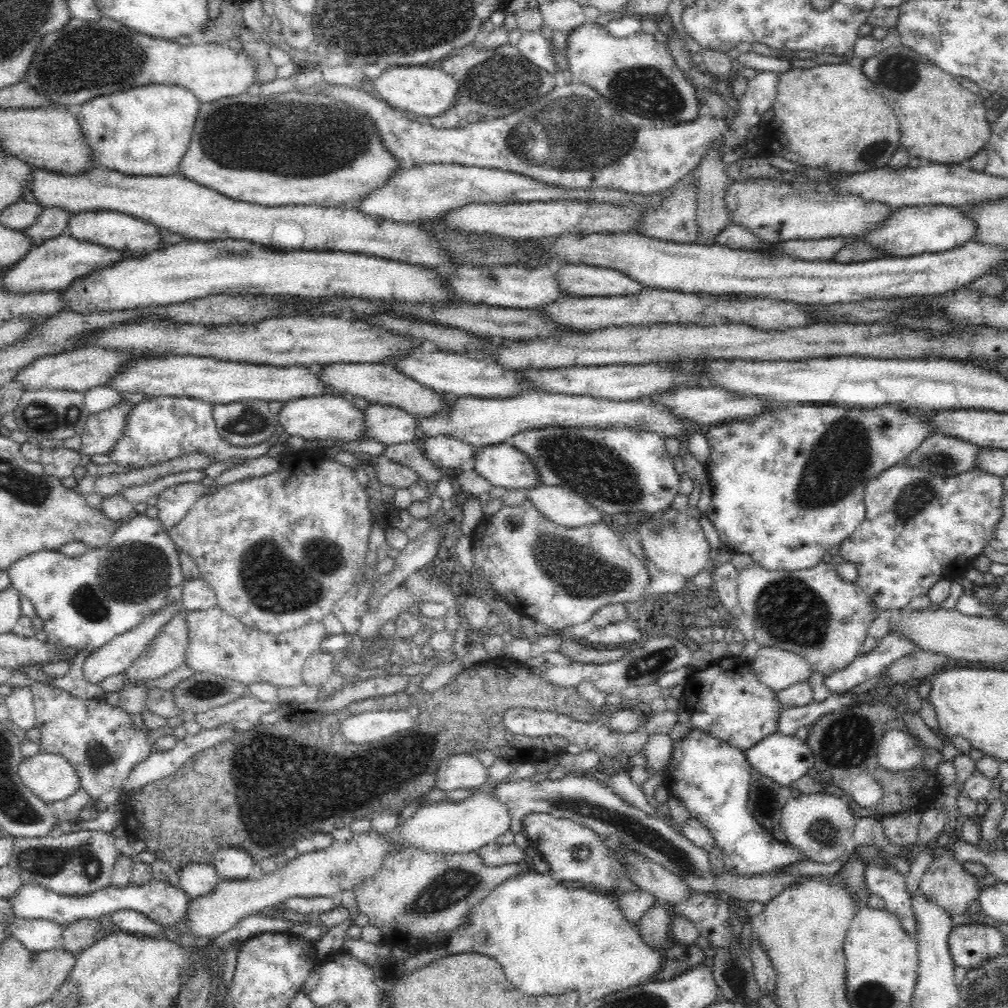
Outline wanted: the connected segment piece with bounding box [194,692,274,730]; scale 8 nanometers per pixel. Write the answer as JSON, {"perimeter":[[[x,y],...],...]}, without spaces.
{"perimeter":[[[245,692],[242,697],[237,697],[223,706],[196,714],[194,721],[202,730],[214,730],[220,726],[233,726],[236,729],[237,723],[243,721],[258,724],[264,714],[271,712],[270,708],[274,708],[274,704],[261,702],[250,692]]]}

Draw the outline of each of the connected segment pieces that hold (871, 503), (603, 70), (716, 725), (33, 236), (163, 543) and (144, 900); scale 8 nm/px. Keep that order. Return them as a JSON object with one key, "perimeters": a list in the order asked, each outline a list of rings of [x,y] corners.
{"perimeters":[[[[903,462],[890,466],[882,474],[867,481],[865,492],[863,494],[863,504],[865,506],[865,519],[858,525],[858,528],[845,541],[839,544],[840,554],[844,561],[851,562],[858,571],[857,585],[864,593],[870,597],[874,606],[879,612],[884,610],[893,610],[895,613],[899,609],[908,608],[908,604],[915,596],[927,594],[933,584],[938,581],[951,581],[954,578],[963,578],[966,570],[973,568],[975,559],[988,546],[988,543],[993,540],[994,531],[1002,518],[1003,508],[1002,499],[1005,490],[1002,487],[1001,477],[995,474],[990,474],[981,468],[974,467],[960,474],[934,474],[926,472],[915,466],[908,467]]],[[[588,20],[562,35],[567,37],[564,56],[566,68],[571,72],[574,82],[592,87],[617,107],[647,119],[692,121],[699,116],[698,97],[694,87],[670,57],[663,39],[657,40],[654,35],[643,31],[626,38],[616,38],[608,32],[606,25]]],[[[735,650],[728,657],[717,660],[704,670],[694,670],[688,675],[683,687],[685,696],[682,702],[690,713],[692,729],[702,730],[709,736],[719,738],[743,751],[752,748],[762,738],[767,738],[770,734],[777,732],[778,718],[782,708],[780,702],[775,700],[776,694],[758,681],[750,664],[741,659]]],[[[46,208],[38,218],[21,232],[31,242],[40,244],[50,238],[55,238],[67,233],[67,226],[71,215],[62,208]]],[[[134,514],[104,546],[87,549],[78,557],[40,550],[13,562],[6,571],[11,586],[33,604],[49,642],[92,652],[167,604],[170,589],[185,580],[179,555],[158,518]]],[[[154,878],[142,885],[133,885],[130,882],[128,886],[110,886],[82,896],[58,894],[45,886],[24,881],[22,886],[6,900],[16,919],[41,918],[62,926],[84,919],[98,919],[116,910],[135,910],[159,925],[170,924],[172,926],[186,918],[188,902],[190,902],[188,895],[179,886],[172,887],[167,882]]]]}

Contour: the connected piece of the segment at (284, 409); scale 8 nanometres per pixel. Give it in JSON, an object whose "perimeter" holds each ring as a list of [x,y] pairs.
{"perimeter":[[[338,395],[306,396],[296,400],[286,400],[276,415],[278,429],[290,436],[301,436],[304,440],[364,440],[360,435],[364,424],[364,413],[355,408],[350,399]]]}

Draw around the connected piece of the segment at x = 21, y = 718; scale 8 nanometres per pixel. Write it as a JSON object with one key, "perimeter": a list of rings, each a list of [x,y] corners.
{"perimeter":[[[14,687],[4,699],[12,723],[23,731],[35,728],[35,705],[30,688]]]}

